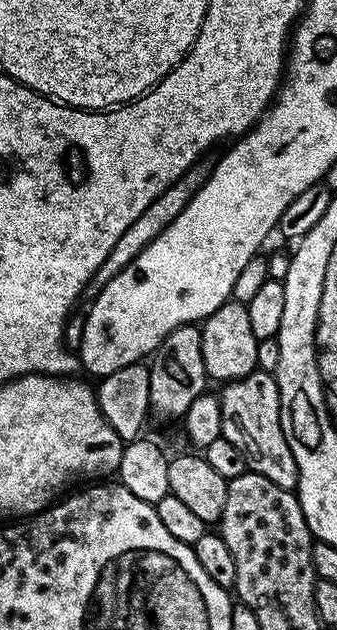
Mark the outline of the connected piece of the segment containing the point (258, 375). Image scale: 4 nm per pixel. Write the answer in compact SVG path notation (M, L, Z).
M258 368L250 376L227 383L221 390L224 391L219 391L218 397L222 408L223 438L230 440L230 444L244 454L251 473L274 480L278 488L295 491L298 464L294 464L294 452L290 452L290 444L286 444L286 432L282 432L280 397L275 377Z

